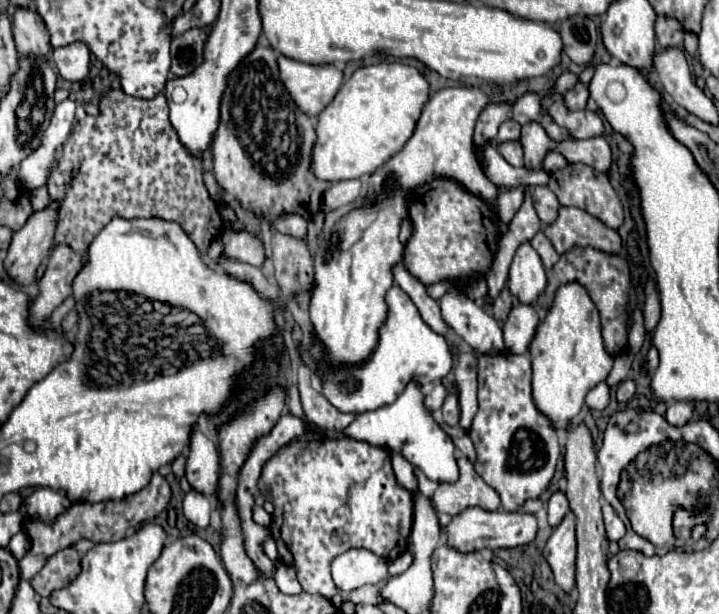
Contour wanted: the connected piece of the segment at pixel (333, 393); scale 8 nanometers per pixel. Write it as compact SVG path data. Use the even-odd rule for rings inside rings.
M393 284L387 292L387 304L389 316L379 332L379 346L375 348L373 356L361 366L331 370L321 378L325 398L341 412L363 414L385 404L393 404L393 400L397 400L409 380L427 384L445 378L453 368L454 361L447 340L441 334L435 334L421 320L415 304L397 284Z

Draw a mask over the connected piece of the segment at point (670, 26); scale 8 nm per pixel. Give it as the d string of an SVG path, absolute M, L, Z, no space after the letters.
M657 14L655 20L655 36L657 36L657 48L669 48L669 46L683 46L683 34L685 30L681 24L671 18Z

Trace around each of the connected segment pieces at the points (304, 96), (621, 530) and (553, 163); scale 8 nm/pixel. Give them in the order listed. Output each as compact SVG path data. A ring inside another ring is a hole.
M277 56L277 64L281 82L307 116L319 116L343 82L343 72L329 64L313 66L285 56Z
M603 502L603 518L605 518L605 528L607 528L607 538L609 540L619 540L625 534L625 524L617 516L613 506L607 504L607 502Z
M547 154L545 158L545 164L543 164L543 170L553 174L557 170L563 170L567 166L567 160L561 156L561 154Z

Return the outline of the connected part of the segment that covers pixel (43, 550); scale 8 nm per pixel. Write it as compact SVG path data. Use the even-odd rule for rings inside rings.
M155 472L151 482L143 490L139 490L131 496L125 496L123 500L109 500L109 502L97 502L97 504L77 502L69 510L65 510L51 526L43 524L41 520L27 520L25 530L27 530L27 536L31 538L31 550L19 562L21 578L31 580L41 570L41 564L45 564L47 556L73 546L81 538L93 540L95 544L97 542L115 542L115 540L125 538L127 530L139 528L143 522L153 520L161 510L165 510L165 506L169 504L169 498L171 498L171 488L169 488L167 480L159 472Z

